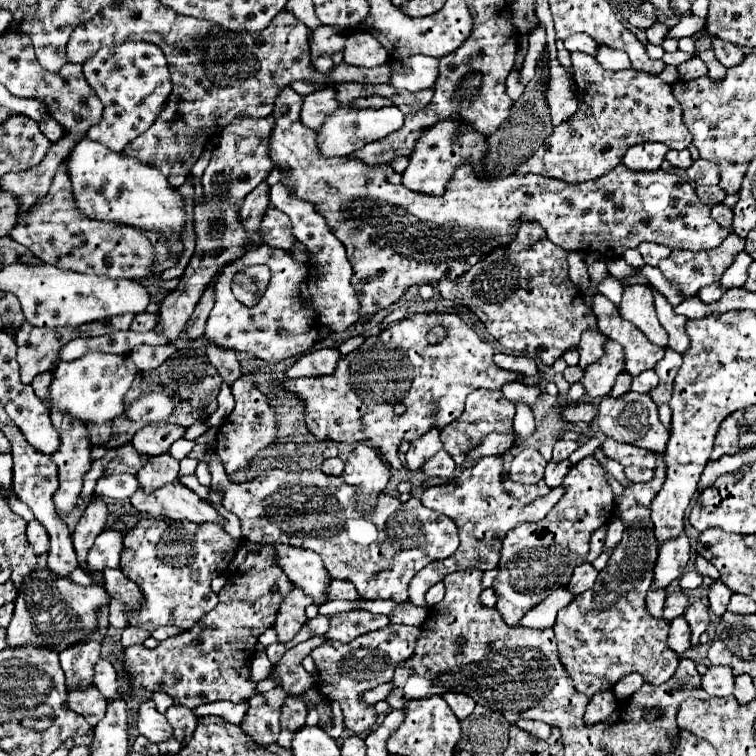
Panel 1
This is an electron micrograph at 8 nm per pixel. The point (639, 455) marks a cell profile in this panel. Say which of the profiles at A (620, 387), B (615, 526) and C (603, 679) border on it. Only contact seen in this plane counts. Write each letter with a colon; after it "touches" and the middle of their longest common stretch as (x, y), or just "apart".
A: apart
B: apart
C: touches (656, 461)

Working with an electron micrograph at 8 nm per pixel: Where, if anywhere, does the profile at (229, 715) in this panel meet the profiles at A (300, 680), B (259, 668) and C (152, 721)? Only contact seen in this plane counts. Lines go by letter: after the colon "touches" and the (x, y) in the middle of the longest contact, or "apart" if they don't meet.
A: apart
B: apart
C: apart

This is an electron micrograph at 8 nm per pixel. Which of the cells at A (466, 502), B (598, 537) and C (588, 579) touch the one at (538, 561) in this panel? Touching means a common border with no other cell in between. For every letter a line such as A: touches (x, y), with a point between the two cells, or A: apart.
A: touches (527, 522)
B: touches (590, 539)
C: touches (573, 570)

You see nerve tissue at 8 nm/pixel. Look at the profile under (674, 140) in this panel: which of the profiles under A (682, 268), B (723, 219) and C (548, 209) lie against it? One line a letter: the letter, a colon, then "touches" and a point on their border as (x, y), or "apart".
A: apart
B: apart
C: touches (566, 181)

